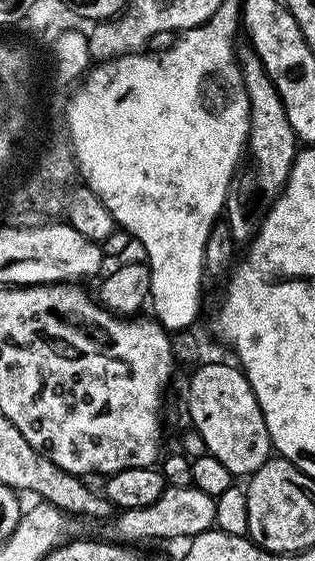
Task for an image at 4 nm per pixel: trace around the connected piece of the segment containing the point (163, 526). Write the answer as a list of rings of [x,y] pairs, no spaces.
[[[169,485],[164,489],[161,497],[157,501],[153,501],[153,505],[145,505],[145,509],[120,510],[114,516],[114,523],[115,531],[120,535],[118,538],[123,541],[131,541],[127,539],[183,539],[182,541],[190,541],[195,536],[215,527],[215,499],[209,497],[209,493],[201,493],[201,489],[190,485],[184,485],[184,487]]]

